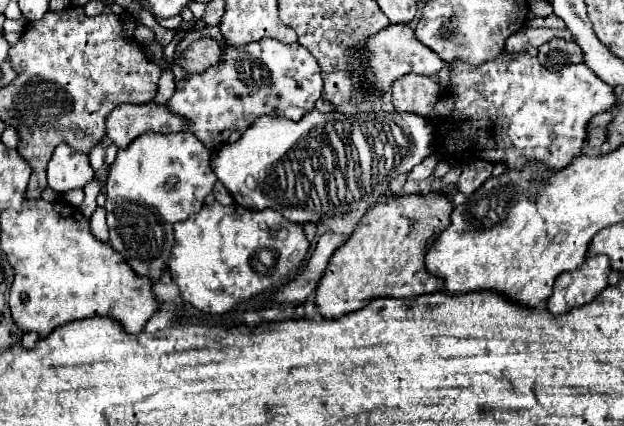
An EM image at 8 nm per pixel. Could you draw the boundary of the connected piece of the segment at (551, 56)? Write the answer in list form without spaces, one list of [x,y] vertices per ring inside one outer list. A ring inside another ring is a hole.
[[[552,38],[538,48],[538,62],[548,70],[560,70],[566,64],[582,62],[582,50],[564,38]]]

